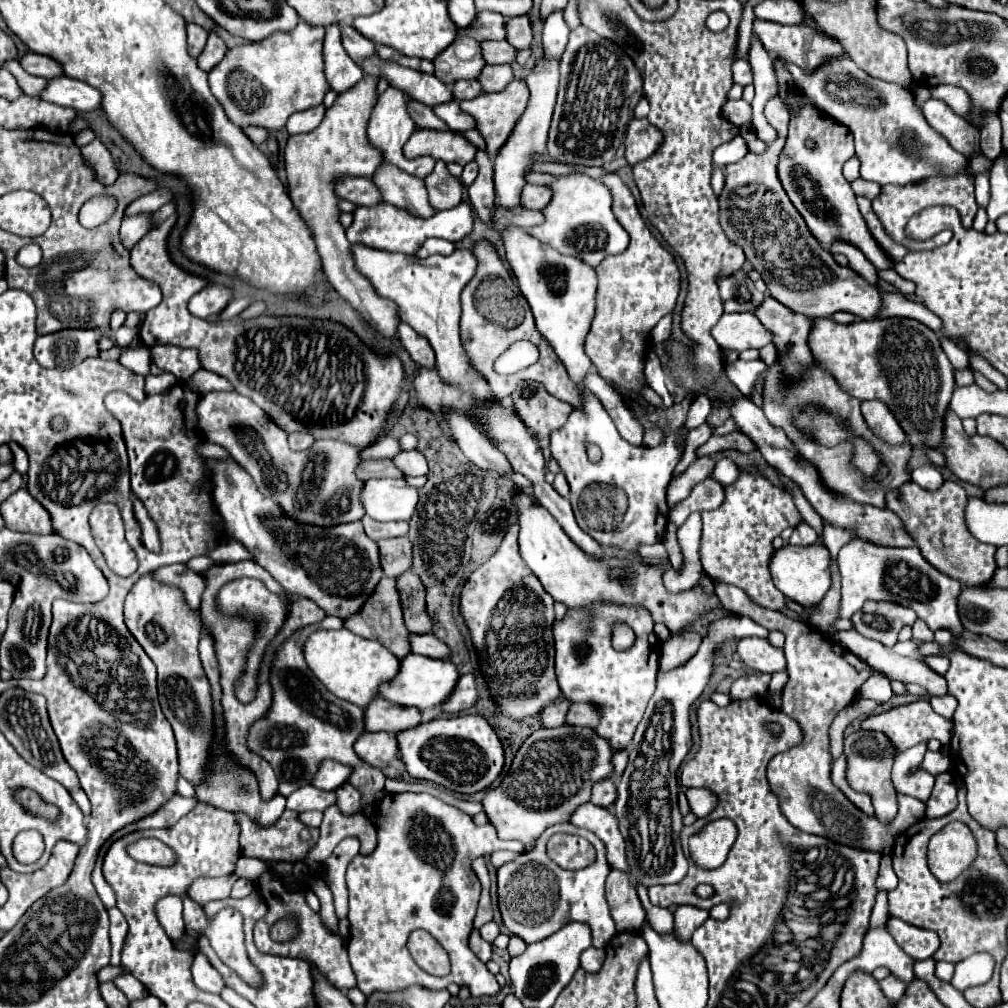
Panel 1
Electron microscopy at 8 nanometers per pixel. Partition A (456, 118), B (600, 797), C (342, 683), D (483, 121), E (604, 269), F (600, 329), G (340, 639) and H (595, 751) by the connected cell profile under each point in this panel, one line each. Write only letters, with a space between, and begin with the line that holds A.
A
B
C G
D
E F
H

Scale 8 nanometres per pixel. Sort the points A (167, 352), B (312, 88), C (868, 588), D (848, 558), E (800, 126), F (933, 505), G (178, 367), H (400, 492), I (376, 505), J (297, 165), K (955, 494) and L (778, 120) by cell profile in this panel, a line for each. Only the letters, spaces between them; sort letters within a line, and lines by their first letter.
A G
B
C D
E
F K
H I
J
L

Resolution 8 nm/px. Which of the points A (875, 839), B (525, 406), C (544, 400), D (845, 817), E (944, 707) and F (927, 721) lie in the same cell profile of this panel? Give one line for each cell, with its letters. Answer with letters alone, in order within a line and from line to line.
A D
B C
E
F

